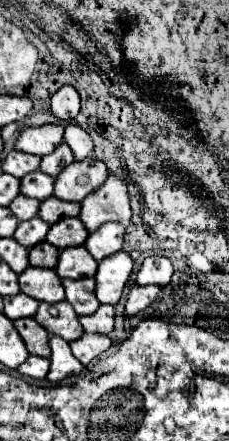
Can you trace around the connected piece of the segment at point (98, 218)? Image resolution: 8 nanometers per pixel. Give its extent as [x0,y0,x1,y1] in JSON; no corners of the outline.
[80,175,132,233]

